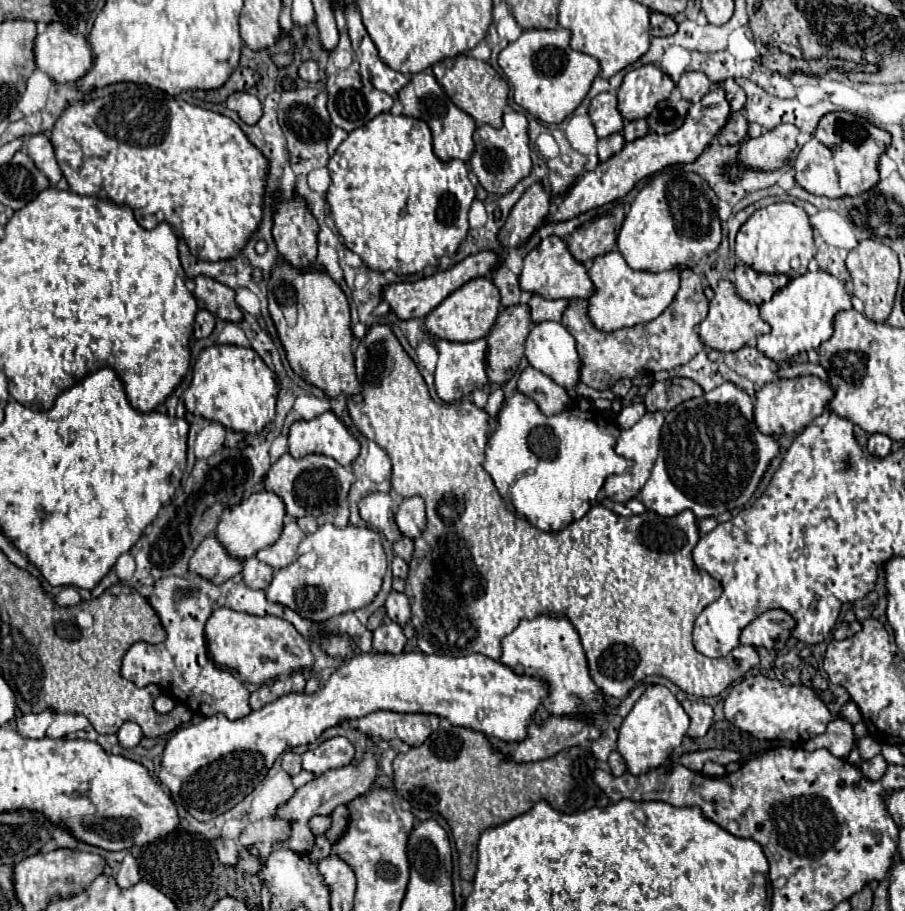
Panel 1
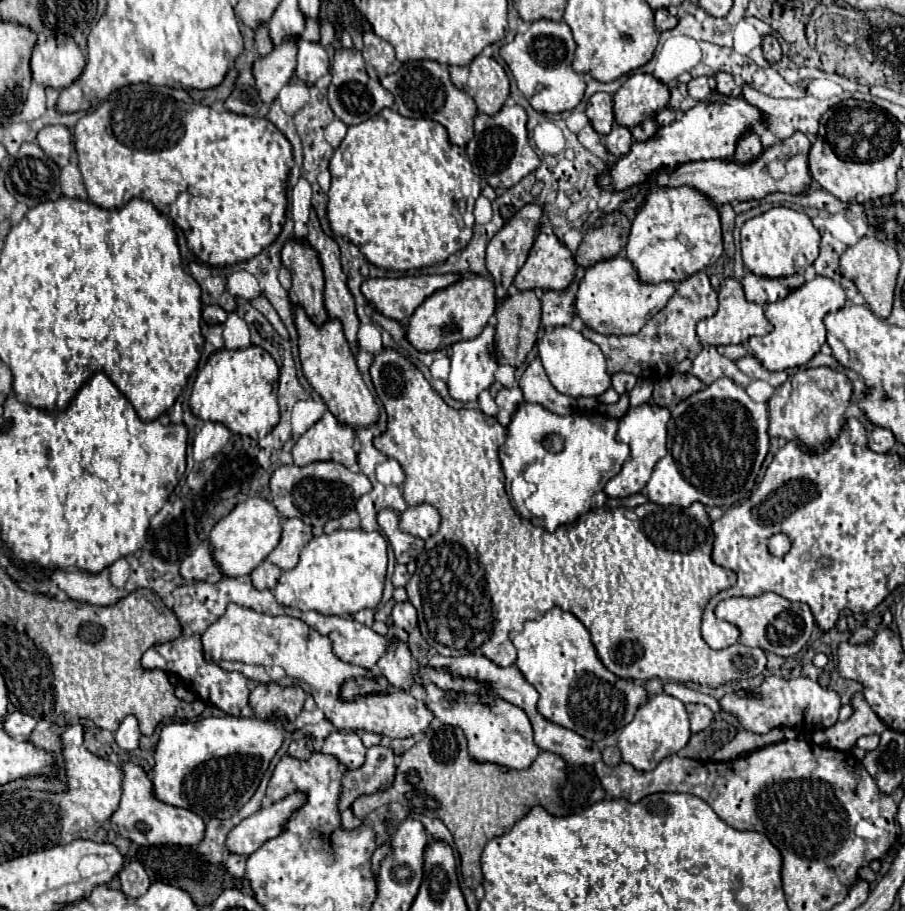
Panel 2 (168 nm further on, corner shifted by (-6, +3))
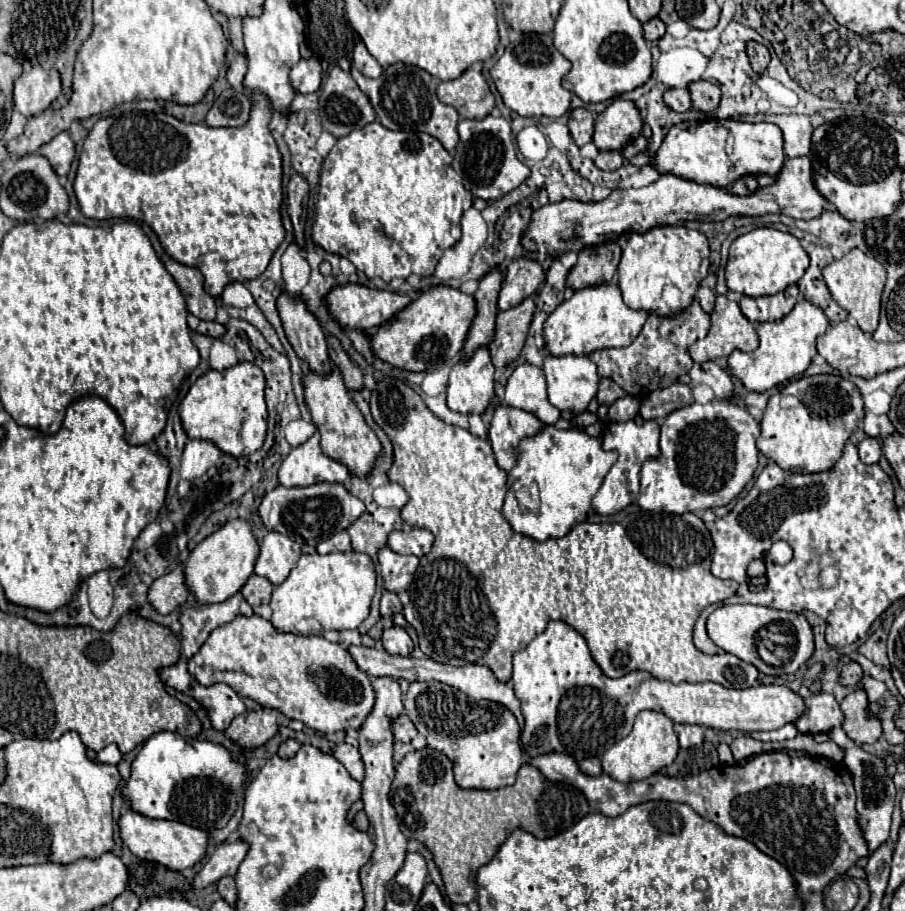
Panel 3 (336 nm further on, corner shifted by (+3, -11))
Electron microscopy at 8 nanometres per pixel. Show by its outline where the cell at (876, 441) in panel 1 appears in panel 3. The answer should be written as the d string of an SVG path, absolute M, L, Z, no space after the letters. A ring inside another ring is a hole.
M866 437L864 441L858 443L858 451L860 451L860 461L870 465L870 463L878 463L878 459L882 455L882 445L874 437Z

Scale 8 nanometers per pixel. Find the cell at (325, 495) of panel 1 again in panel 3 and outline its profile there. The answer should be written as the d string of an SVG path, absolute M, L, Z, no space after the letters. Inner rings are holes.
M316 483L310 487L282 487L278 485L270 493L264 495L260 503L260 519L266 525L268 531L278 531L282 535L288 535L292 541L304 545L318 545L320 541L328 539L332 533L340 533L348 529L362 513L364 503L354 497L350 491L344 489L340 483Z

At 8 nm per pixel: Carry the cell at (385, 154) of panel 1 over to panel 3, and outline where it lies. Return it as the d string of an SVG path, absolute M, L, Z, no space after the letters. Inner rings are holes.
M374 121L340 137L324 159L312 240L324 251L352 261L370 279L382 277L390 283L392 279L408 279L410 275L428 277L434 273L442 253L460 239L460 217L470 205L472 195L464 189L460 175L452 169L450 153L436 137L390 131Z

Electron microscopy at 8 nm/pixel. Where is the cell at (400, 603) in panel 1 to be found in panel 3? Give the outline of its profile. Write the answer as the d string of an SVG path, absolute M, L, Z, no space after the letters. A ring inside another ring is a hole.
M402 627L386 629L382 635L382 645L390 655L400 655L400 657L410 657L410 653L414 649L410 635Z

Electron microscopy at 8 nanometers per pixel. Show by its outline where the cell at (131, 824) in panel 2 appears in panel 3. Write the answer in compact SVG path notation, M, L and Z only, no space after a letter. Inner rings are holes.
M126 811L120 817L120 837L128 845L128 849L146 861L156 861L168 869L184 871L194 867L206 857L208 851L208 833L200 831L196 827L184 825L180 821L160 821L150 819L134 811Z

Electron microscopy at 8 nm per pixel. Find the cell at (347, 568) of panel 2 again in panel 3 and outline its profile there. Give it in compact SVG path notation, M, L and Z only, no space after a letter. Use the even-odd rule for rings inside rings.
M328 553L328 555L302 555L298 565L290 571L288 579L272 591L272 625L282 633L294 635L322 635L324 631L356 629L370 611L370 601L376 591L376 571L372 559L364 553Z

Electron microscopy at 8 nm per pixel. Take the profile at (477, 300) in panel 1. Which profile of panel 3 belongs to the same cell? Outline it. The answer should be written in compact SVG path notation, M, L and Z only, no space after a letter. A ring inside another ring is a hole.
M432 285L418 299L414 299L400 313L396 313L388 323L378 327L378 331L370 337L372 353L378 359L390 363L392 367L404 371L430 371L434 367L434 341L436 341L436 365L442 365L446 361L450 341L452 341L452 357L456 357L466 341L474 315L476 303L472 295L466 295L460 289L452 289L448 285Z

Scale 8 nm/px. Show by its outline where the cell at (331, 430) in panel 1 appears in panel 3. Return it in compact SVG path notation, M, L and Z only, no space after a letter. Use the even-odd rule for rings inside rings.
M316 431L306 443L294 447L278 469L278 481L284 487L308 487L314 483L344 483L350 471L330 459L320 449L320 433Z

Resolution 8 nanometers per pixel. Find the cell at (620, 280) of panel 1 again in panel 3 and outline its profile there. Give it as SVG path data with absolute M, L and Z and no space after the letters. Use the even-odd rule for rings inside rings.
M614 283L586 287L574 291L574 295L560 303L560 307L546 319L544 349L550 355L588 355L608 347L626 347L638 337L646 319L646 311L634 311L624 305L620 289Z

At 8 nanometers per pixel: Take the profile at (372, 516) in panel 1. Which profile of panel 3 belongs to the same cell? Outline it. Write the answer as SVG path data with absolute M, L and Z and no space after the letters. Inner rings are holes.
M382 547L378 553L378 561L380 561L380 571L382 571L386 591L400 593L400 591L410 589L410 583L414 581L414 573L418 567L416 555L402 557L390 551L388 547Z

